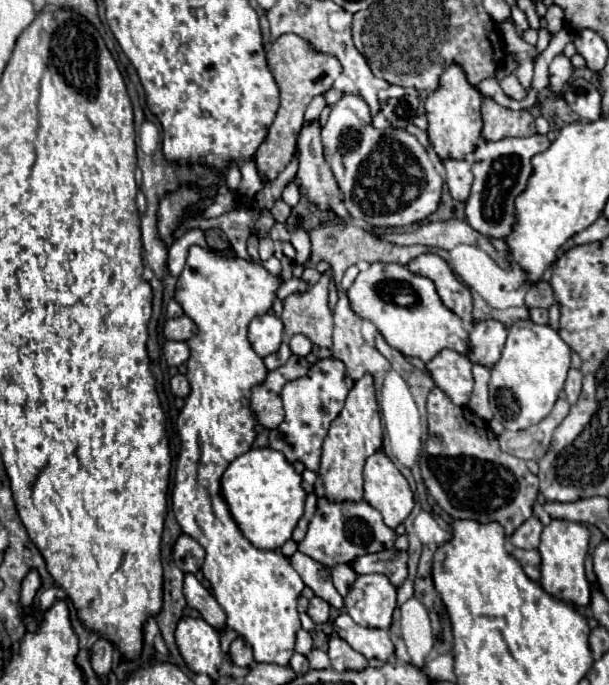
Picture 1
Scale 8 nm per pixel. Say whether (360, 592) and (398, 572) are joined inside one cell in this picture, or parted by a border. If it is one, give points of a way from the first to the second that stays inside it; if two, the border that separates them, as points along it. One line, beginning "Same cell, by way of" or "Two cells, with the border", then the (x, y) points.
Two cells, with the border (358, 574), (378, 573), (386, 575), (389, 578), (389, 581), (391, 581), (391, 583), (396, 588), (398, 588)

